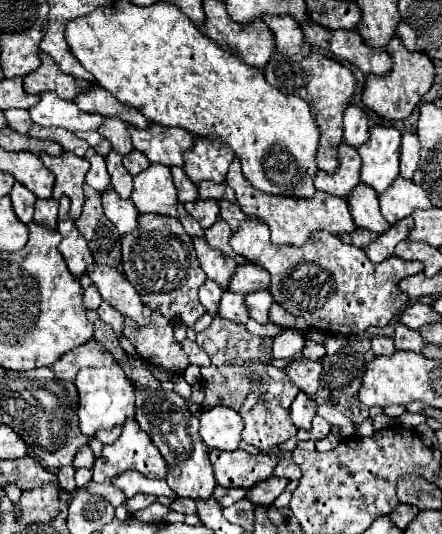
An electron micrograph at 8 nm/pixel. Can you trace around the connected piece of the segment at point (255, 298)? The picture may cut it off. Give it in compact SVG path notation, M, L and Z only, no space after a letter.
M261 289L257 293L249 293L245 295L245 305L247 305L247 311L249 315L259 321L259 323L269 323L269 307L273 303L273 297L267 289Z

